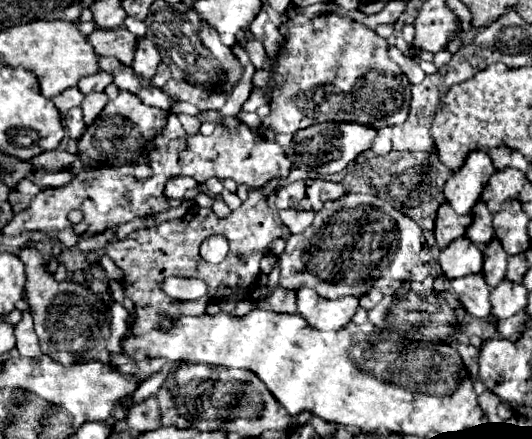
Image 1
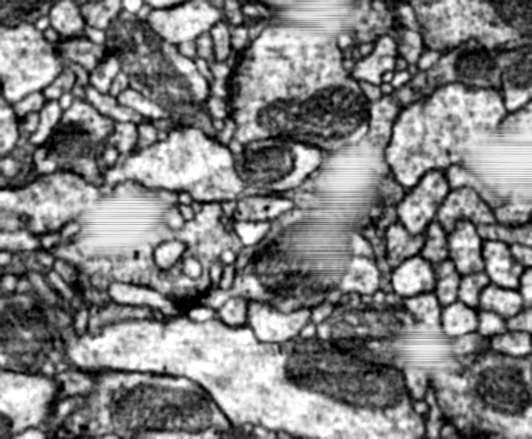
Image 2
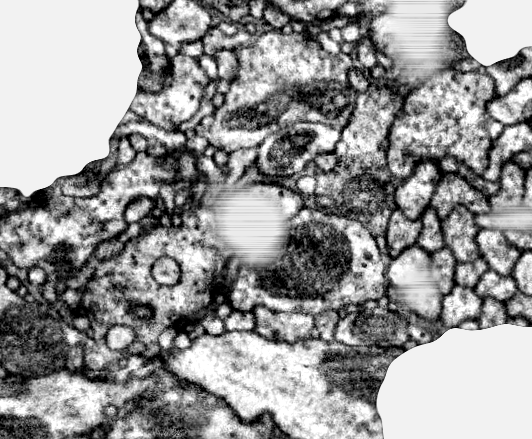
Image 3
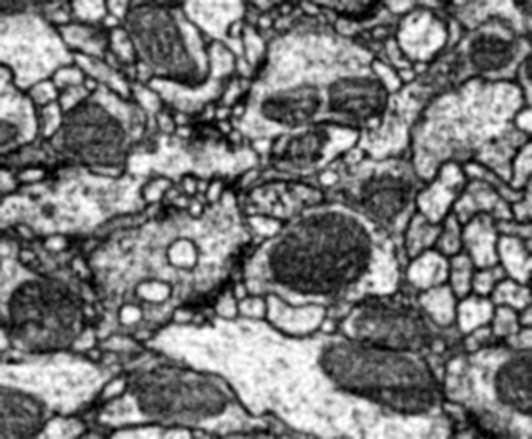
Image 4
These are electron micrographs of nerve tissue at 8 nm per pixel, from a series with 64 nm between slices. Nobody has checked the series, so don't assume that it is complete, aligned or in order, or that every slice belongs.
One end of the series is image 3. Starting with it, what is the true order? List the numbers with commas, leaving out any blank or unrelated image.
3, 4, 1, 2

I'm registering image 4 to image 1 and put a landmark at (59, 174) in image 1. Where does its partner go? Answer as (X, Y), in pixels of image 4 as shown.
(33, 168)

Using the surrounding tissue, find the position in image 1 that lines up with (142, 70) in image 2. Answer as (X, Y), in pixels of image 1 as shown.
(184, 62)

